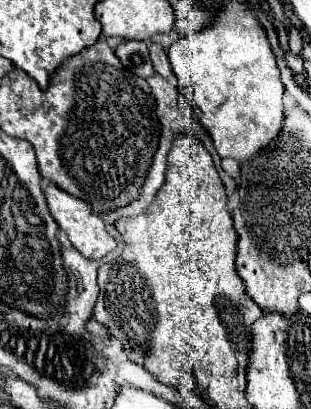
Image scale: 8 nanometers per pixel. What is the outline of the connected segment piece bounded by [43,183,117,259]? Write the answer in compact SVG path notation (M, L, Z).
M47 183L45 189L43 189L45 197L47 197L47 205L49 205L49 211L51 211L51 217L57 221L57 225L67 233L69 241L73 243L73 247L83 253L85 257L91 257L91 259L101 259L105 257L109 251L115 249L115 239L105 231L105 225L101 221L101 217L97 213L93 213L91 205L87 205L85 201L69 195L67 191L59 189L55 183Z

